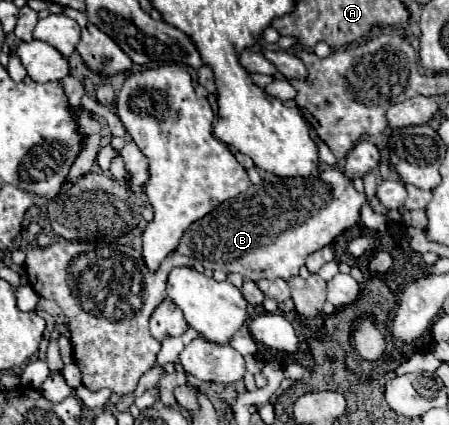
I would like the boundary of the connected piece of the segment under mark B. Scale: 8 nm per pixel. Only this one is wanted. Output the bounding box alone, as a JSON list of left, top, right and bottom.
[175,168,365,280]

